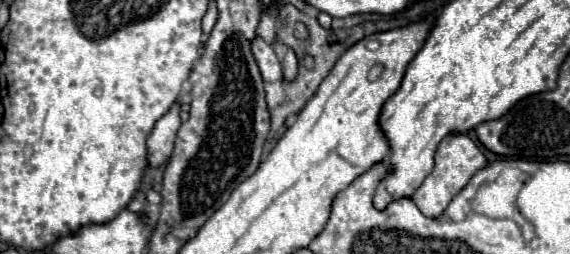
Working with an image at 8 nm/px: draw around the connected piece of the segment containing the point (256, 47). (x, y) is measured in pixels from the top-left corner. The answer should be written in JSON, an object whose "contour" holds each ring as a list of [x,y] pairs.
{"contour":[[[261,37],[253,39],[251,49],[253,49],[255,61],[257,61],[259,69],[261,69],[263,81],[265,83],[269,83],[269,81],[281,81],[283,79],[283,69],[281,69],[281,61],[279,61],[275,49],[271,45],[267,45]]]}

